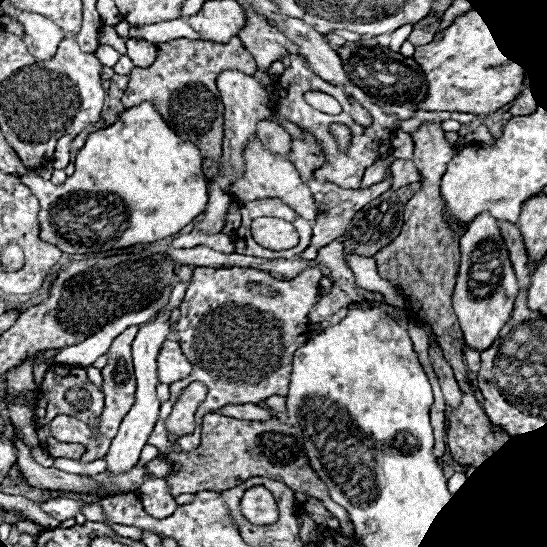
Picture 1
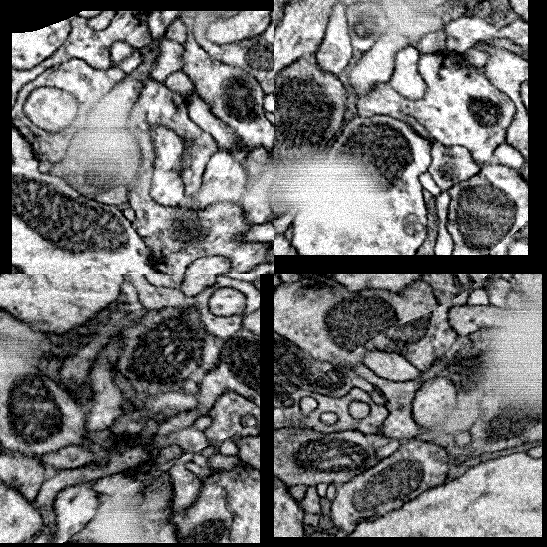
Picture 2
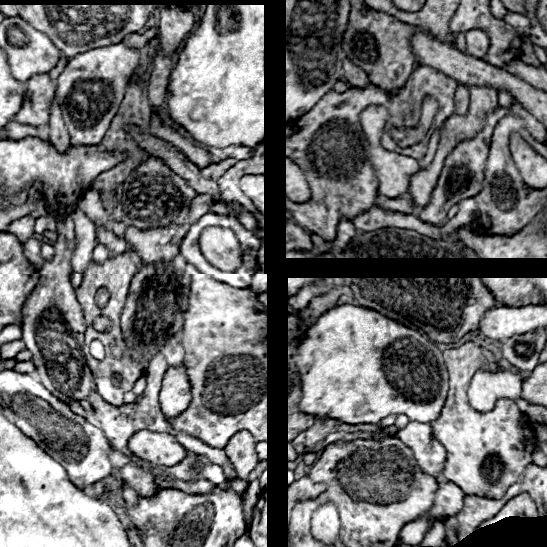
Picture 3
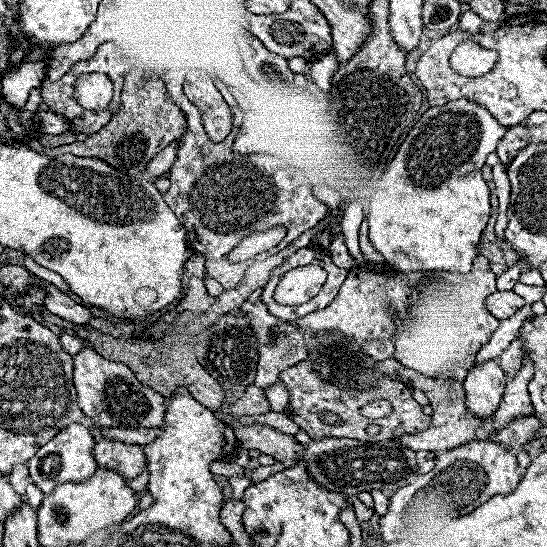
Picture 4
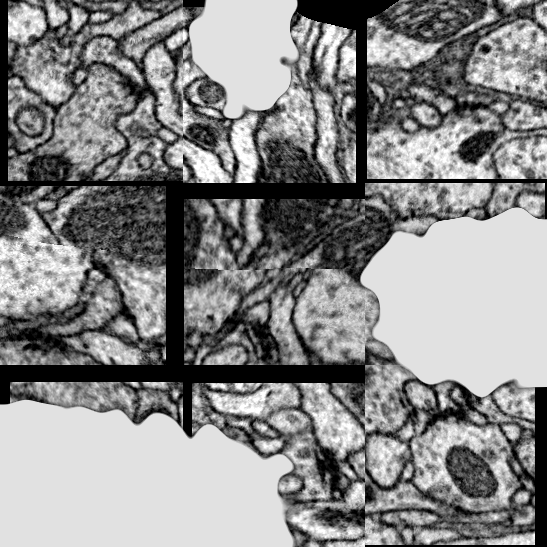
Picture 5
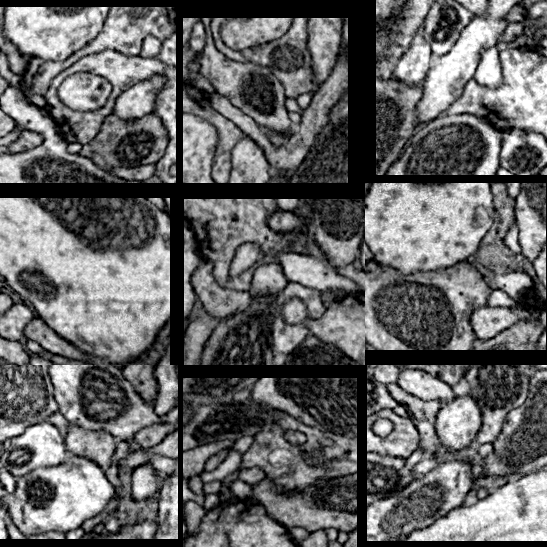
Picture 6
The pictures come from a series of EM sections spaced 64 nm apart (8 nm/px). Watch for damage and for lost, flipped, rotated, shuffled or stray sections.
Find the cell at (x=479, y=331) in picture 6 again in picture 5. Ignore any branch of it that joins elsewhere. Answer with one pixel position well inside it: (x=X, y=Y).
(x=419, y=396)

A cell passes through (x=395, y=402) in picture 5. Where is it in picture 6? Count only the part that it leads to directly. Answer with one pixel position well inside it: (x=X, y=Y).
(x=416, y=317)

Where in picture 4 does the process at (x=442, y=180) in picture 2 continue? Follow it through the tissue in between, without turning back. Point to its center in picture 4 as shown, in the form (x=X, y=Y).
(x=538, y=128)

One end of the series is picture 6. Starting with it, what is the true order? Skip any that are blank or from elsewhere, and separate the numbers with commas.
6, 2, 3, 4, 1, 5

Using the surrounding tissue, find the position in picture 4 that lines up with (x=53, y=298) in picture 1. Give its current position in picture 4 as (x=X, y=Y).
(x=396, y=78)

